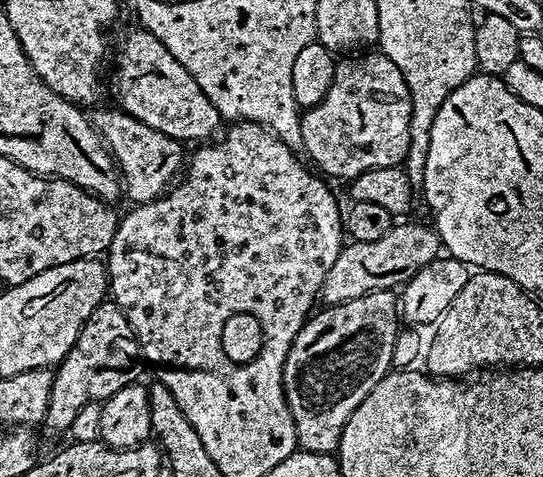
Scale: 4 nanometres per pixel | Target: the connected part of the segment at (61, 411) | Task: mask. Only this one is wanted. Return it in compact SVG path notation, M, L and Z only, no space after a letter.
M112 302L101 303L98 308L94 308L91 318L81 327L73 348L56 365L44 427L67 430L71 422L75 422L75 414L79 414L83 406L104 402L120 388L134 383L133 371L137 368L137 360L141 359L141 347L137 344L120 306Z

